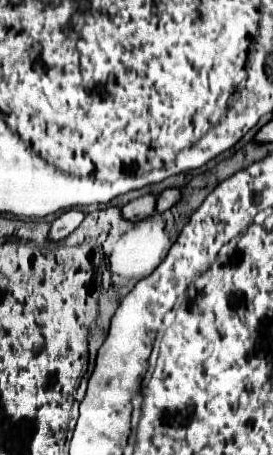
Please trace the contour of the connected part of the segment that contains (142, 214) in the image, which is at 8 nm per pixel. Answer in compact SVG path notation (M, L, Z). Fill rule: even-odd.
M147 194L147 196L141 196L137 200L131 200L129 204L125 204L121 208L121 216L123 218L129 218L131 222L137 222L137 220L143 220L147 216L151 216L155 212L155 196Z

